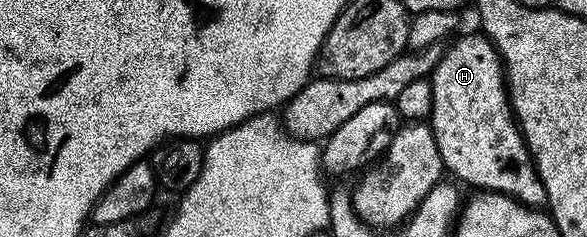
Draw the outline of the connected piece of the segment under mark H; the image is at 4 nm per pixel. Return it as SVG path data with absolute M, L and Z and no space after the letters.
M475 33L460 38L455 45L447 44L440 63L428 78L432 87L432 111L428 124L434 132L445 172L455 173L459 182L467 181L475 185L475 190L503 193L531 207L545 206L546 188L534 170L534 159L526 148L526 140L522 137L522 130L514 120L514 110L510 107L502 58L489 37Z

